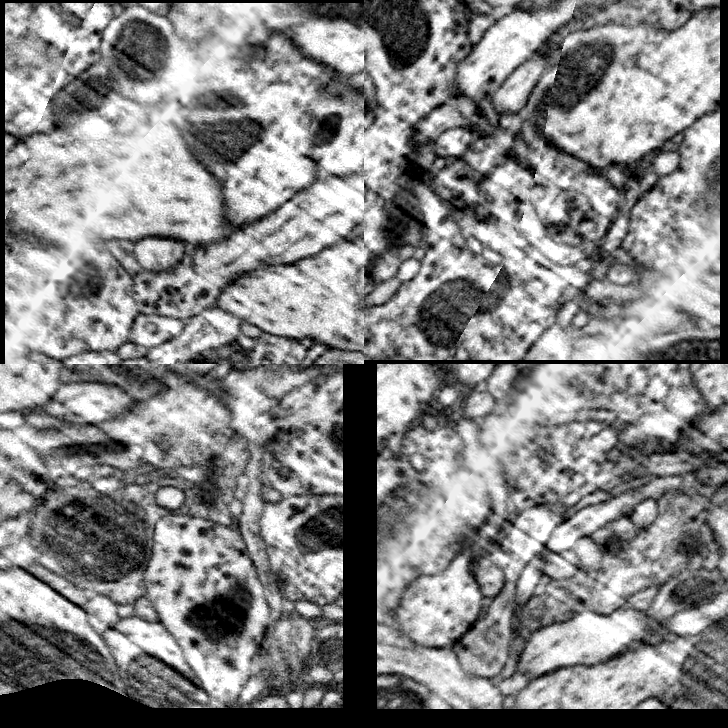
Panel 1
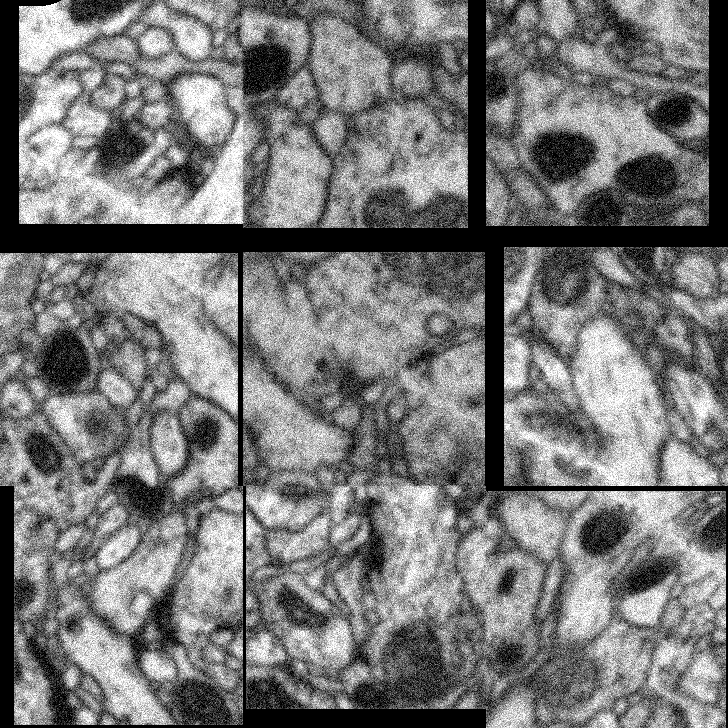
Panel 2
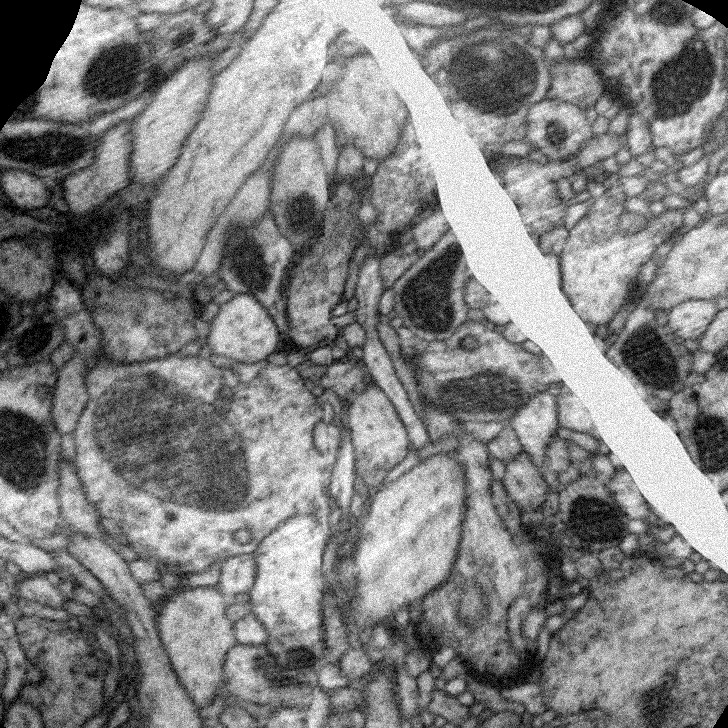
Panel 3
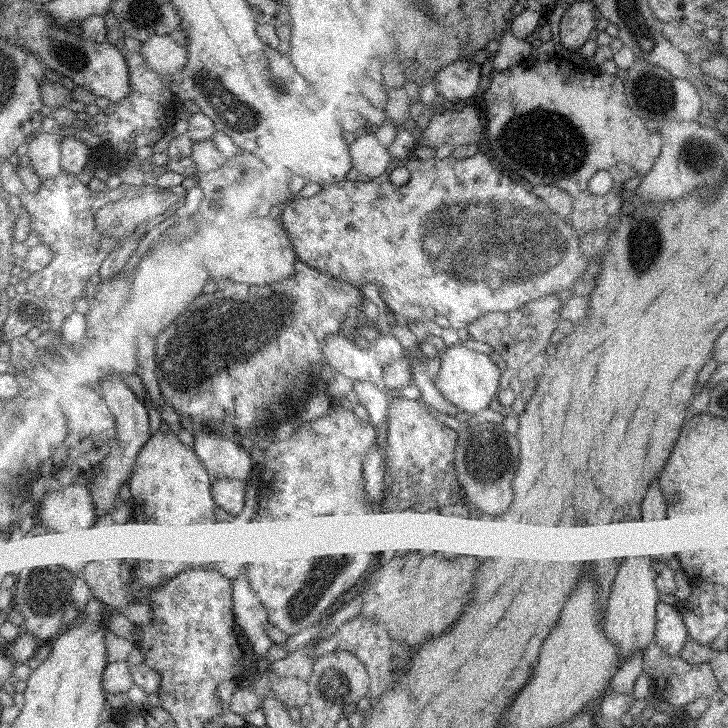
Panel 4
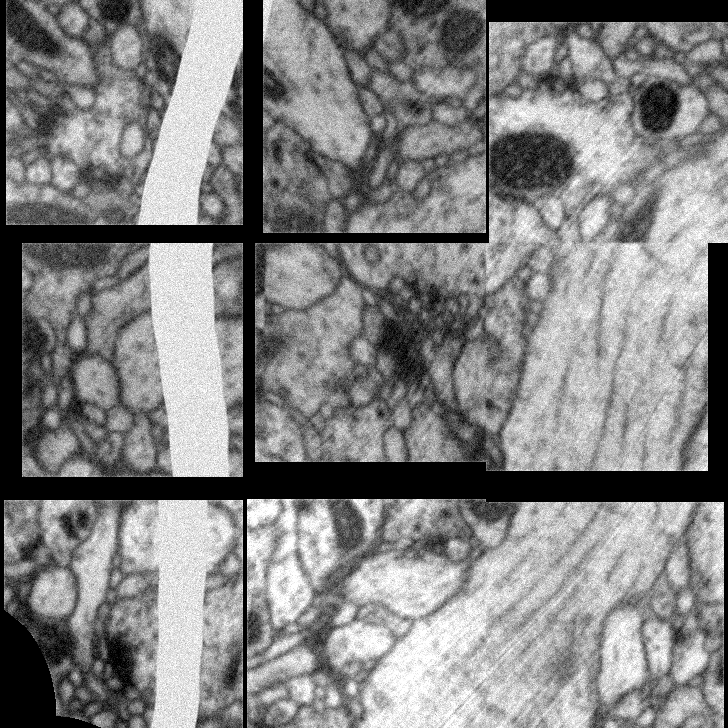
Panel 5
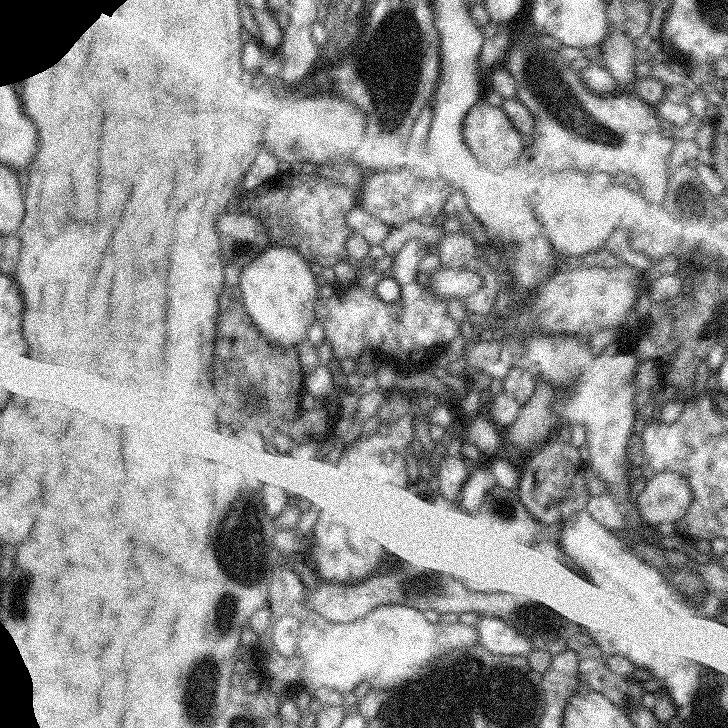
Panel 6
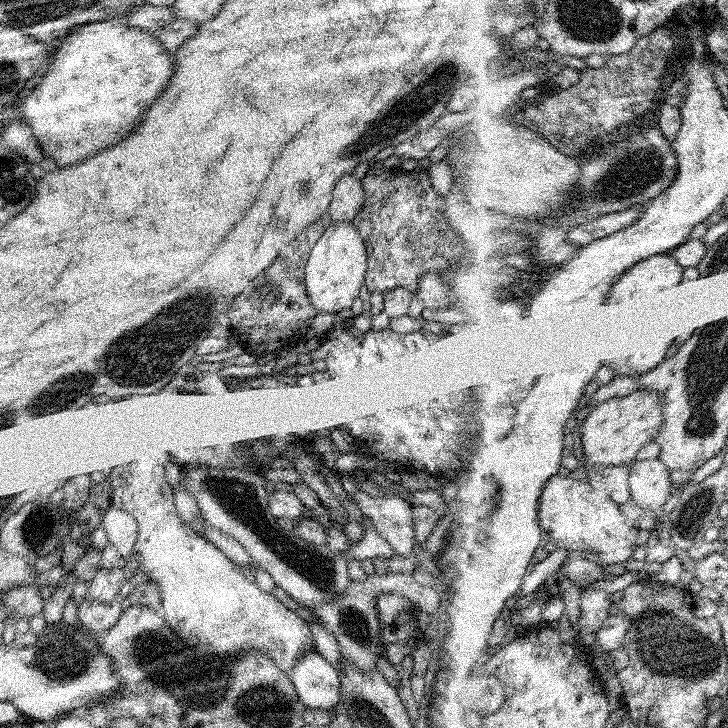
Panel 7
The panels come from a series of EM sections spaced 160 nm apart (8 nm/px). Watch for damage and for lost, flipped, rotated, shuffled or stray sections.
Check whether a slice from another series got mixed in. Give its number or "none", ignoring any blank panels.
1

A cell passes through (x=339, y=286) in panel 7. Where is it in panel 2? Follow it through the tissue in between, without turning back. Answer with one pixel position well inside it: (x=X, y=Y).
(x=468, y=370)

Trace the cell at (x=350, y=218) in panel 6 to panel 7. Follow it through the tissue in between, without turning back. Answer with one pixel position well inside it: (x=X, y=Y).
(x=430, y=291)

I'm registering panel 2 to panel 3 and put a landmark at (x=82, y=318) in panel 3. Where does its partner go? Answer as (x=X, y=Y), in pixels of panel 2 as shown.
(x=608, y=283)

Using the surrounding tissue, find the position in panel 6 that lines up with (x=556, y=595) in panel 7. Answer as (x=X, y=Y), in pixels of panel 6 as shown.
(x=685, y=364)

